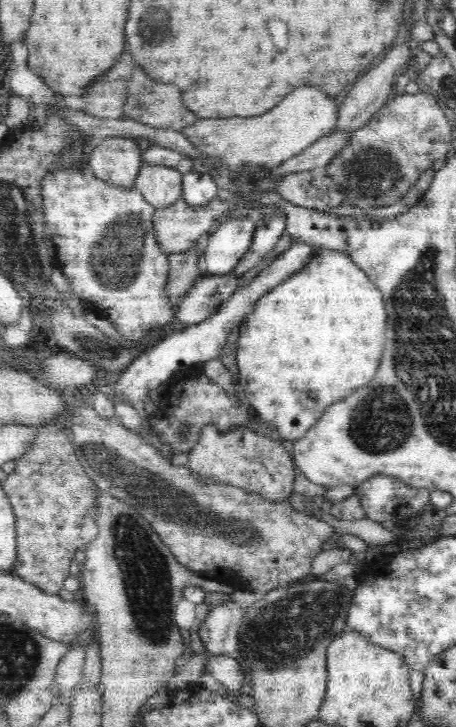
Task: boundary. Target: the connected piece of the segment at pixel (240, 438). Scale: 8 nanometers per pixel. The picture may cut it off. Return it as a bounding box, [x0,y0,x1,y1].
[188,424,296,501]

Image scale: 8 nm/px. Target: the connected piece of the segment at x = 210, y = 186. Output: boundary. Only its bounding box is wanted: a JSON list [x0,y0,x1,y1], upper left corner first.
[182,170,221,209]

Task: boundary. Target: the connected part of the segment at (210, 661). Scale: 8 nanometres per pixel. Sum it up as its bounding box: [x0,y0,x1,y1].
[204,655,246,693]

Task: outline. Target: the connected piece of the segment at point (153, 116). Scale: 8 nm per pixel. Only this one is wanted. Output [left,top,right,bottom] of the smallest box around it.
[124,65,198,132]

